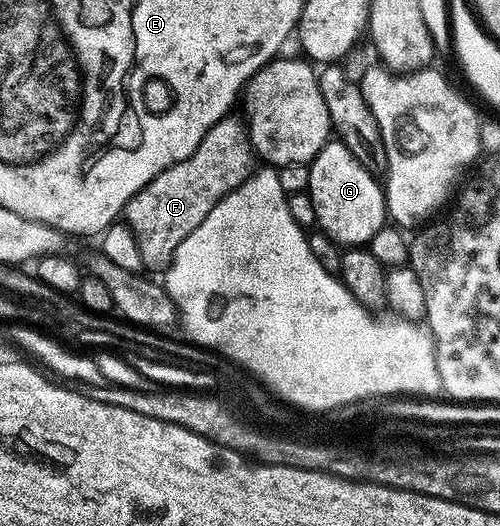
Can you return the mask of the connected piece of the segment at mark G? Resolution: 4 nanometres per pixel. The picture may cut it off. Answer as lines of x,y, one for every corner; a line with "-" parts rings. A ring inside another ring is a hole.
328,140
321,148
321,152
317,152
317,156
309,165
311,171
309,172
309,184
306,192
312,198
318,229
329,235
336,244
343,248
363,246
370,243
373,236
377,236
377,232
382,226
388,225
387,195
380,179
378,182
375,179
378,177
372,171
366,170
343,142

